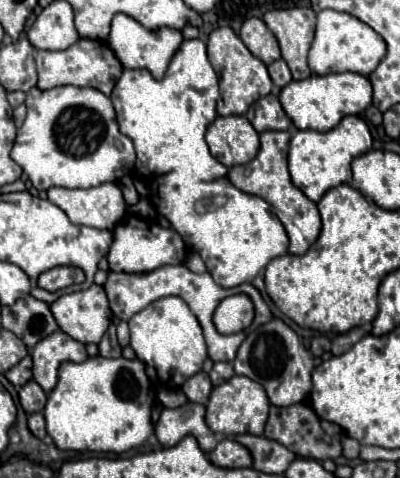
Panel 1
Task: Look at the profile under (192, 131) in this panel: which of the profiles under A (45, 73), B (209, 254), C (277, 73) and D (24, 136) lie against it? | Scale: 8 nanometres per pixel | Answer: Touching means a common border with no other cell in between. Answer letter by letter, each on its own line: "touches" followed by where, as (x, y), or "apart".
A: touches (116, 83)
B: touches (159, 175)
C: apart
D: touches (124, 134)

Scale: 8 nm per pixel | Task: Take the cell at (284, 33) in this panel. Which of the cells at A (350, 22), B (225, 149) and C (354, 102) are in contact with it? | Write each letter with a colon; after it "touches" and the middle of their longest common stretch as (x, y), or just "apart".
A: touches (307, 60)
B: apart
C: touches (302, 79)

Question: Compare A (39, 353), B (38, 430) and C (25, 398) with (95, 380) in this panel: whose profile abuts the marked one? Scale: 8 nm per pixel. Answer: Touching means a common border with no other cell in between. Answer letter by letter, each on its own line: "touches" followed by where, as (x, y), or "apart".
A: touches (58, 369)
B: touches (45, 426)
C: touches (45, 402)

